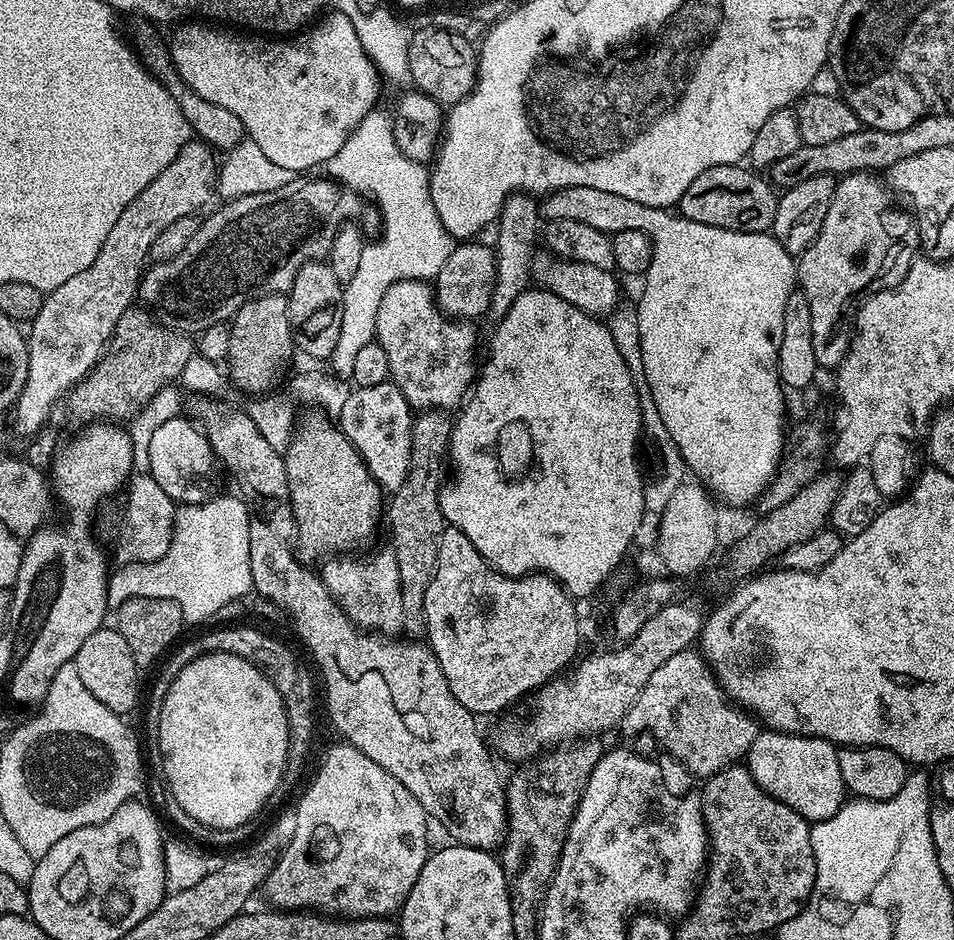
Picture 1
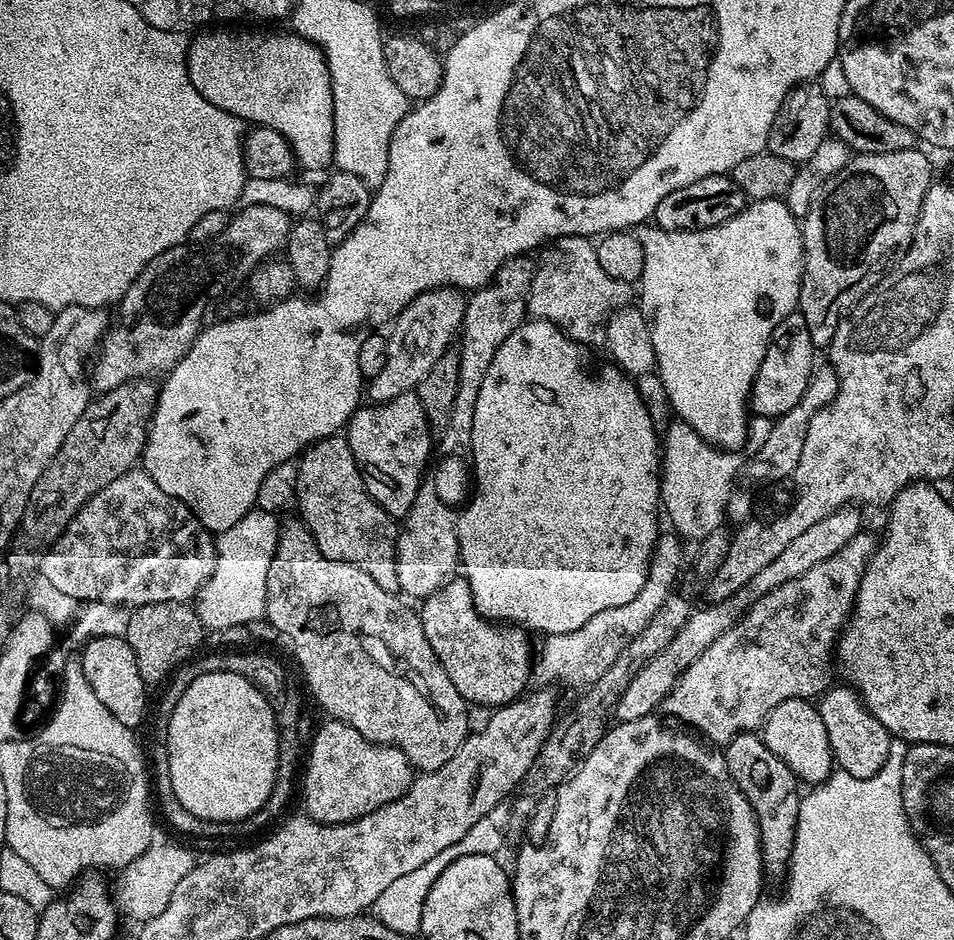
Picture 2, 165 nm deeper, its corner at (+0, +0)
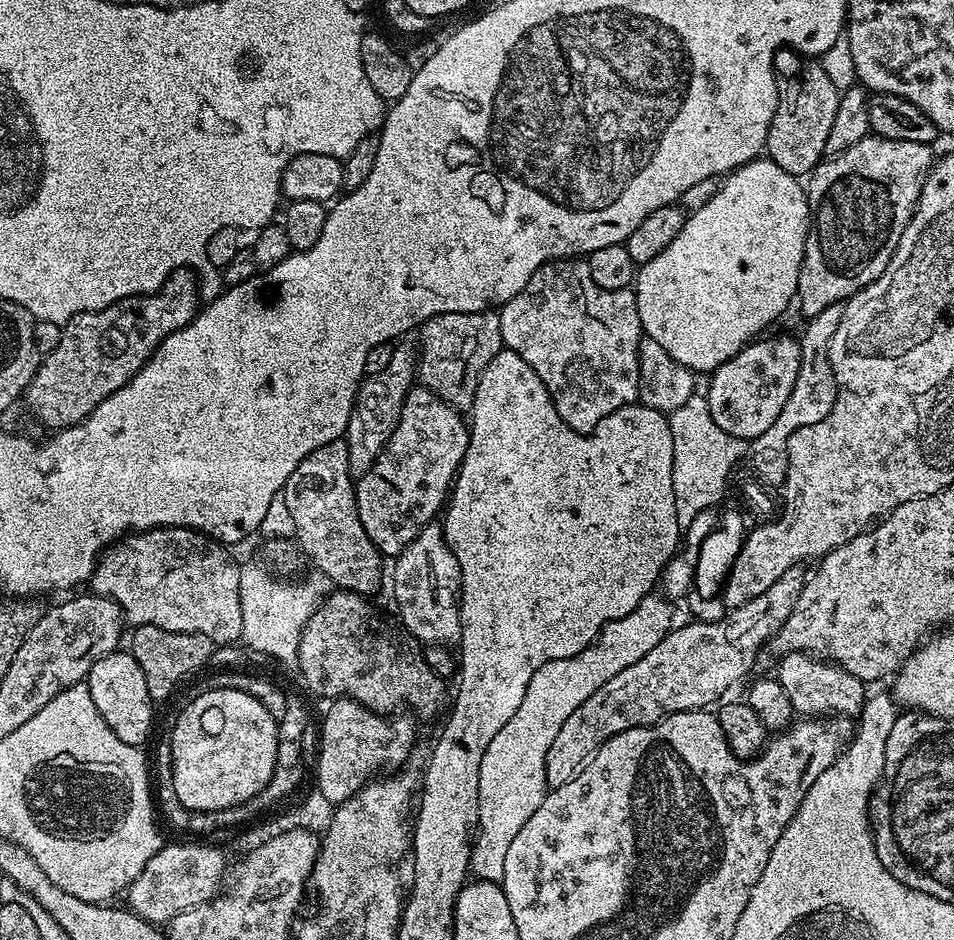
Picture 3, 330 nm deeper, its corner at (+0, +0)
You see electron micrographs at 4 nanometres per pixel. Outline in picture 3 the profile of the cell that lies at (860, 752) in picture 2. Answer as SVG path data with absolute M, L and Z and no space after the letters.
M785 652L779 657L780 665L774 672L782 690L790 694L793 713L804 718L828 718L831 712L841 712L844 716L859 717L866 699L865 681L854 678L844 668L838 667L819 656L807 652Z

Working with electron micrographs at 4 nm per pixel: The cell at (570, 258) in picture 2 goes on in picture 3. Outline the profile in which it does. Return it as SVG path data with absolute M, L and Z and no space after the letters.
M584 258L550 260L530 274L530 282L500 309L502 342L507 351L518 354L546 386L562 422L576 432L585 434L594 430L602 418L614 414L627 404L637 403L640 395L640 342L642 329L638 318L638 302L632 288L602 290L590 278L590 266Z

